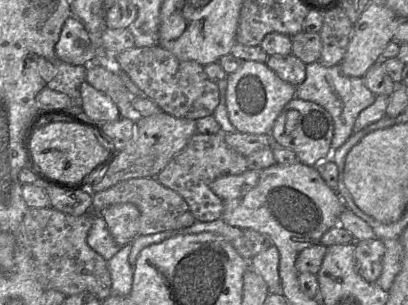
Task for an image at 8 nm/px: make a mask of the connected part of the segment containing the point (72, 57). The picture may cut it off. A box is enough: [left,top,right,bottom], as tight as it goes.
[55,17,96,65]

